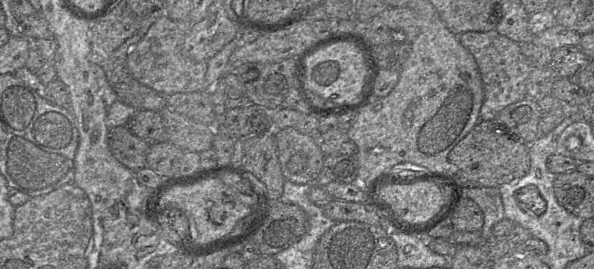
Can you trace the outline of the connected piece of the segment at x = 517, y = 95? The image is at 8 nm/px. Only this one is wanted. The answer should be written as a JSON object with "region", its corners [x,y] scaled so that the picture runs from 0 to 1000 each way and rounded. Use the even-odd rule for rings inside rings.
{"region":[[[835,108],[822,119],[781,119],[773,156],[796,204],[813,320],[813,383],[806,446],[830,446],[850,398],[887,357],[887,297],[896,264],[877,190],[877,164],[840,126]]]}

